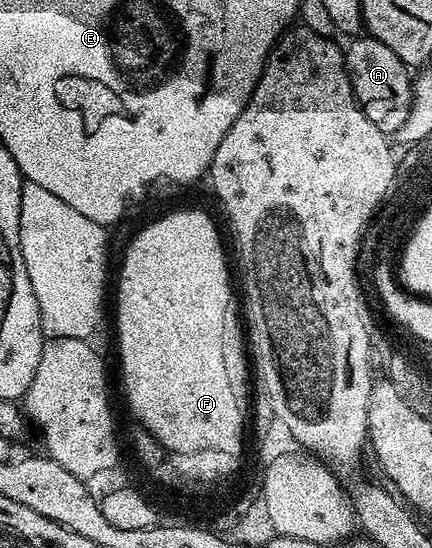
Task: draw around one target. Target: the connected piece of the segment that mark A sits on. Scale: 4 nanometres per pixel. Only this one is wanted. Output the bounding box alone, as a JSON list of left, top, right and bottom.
[346,36,412,136]

